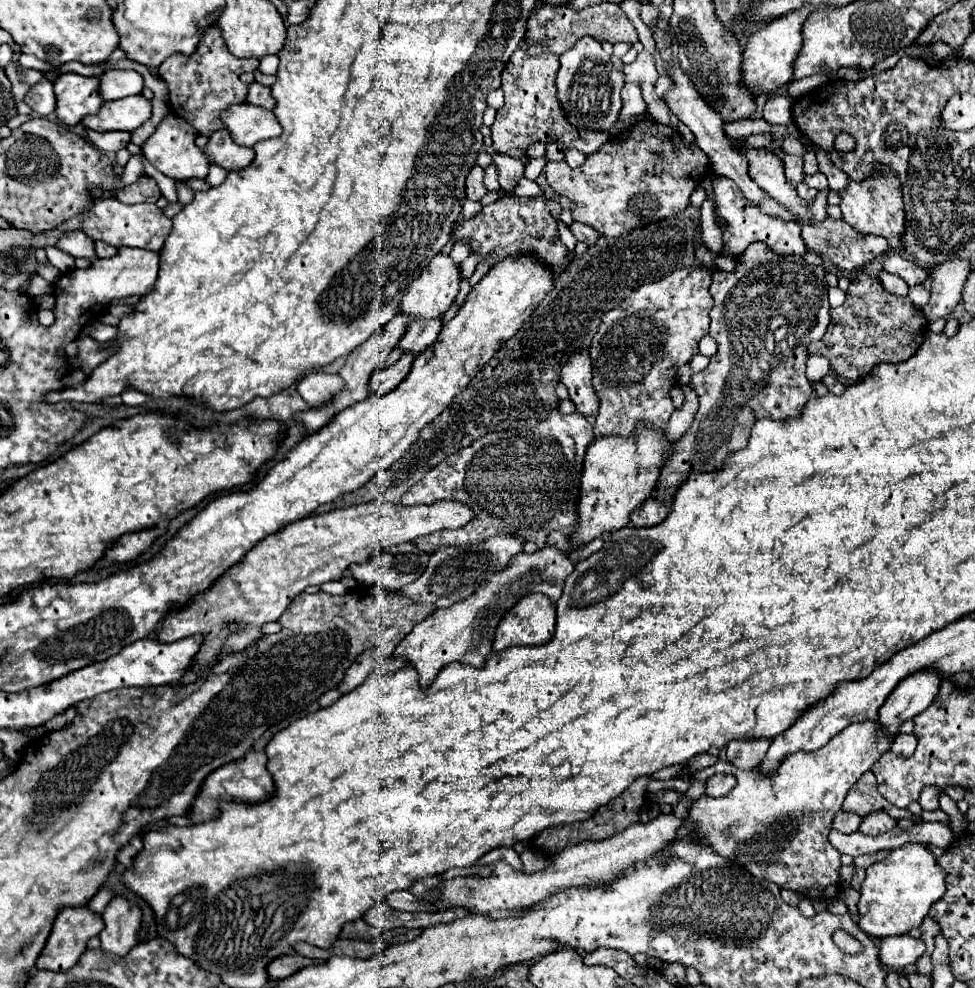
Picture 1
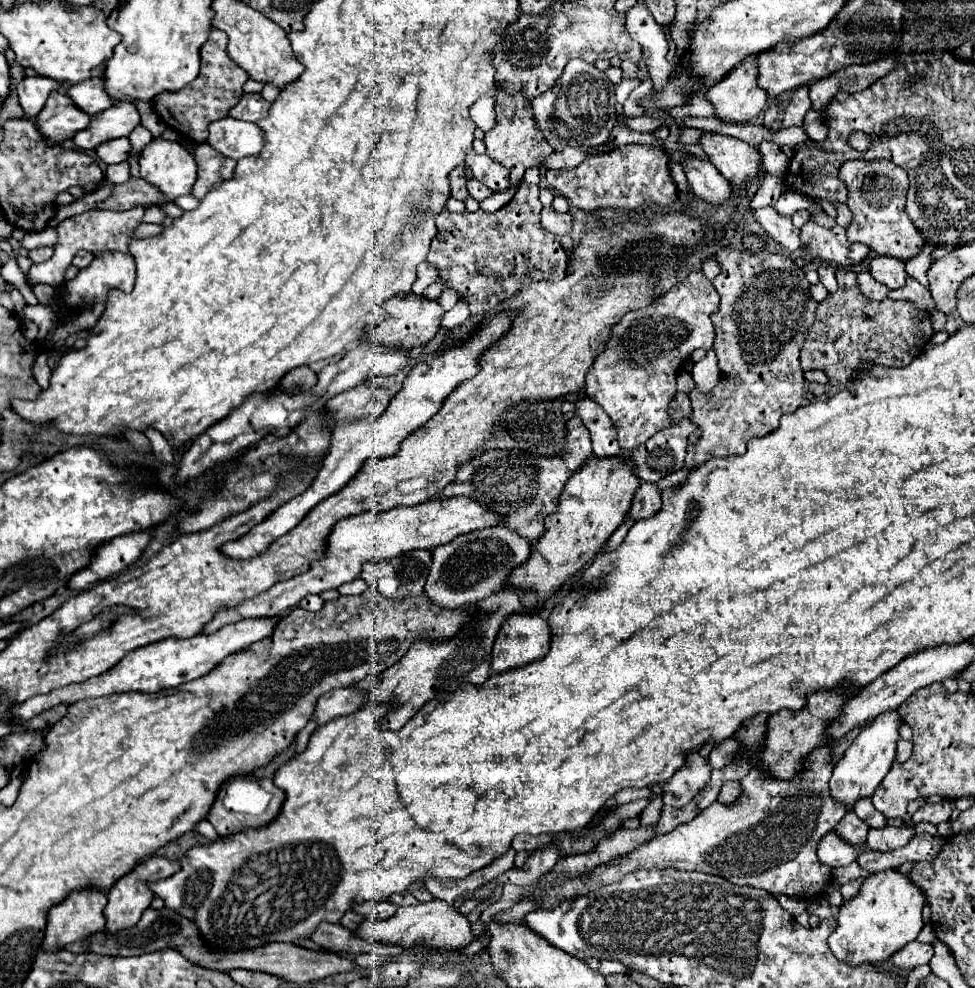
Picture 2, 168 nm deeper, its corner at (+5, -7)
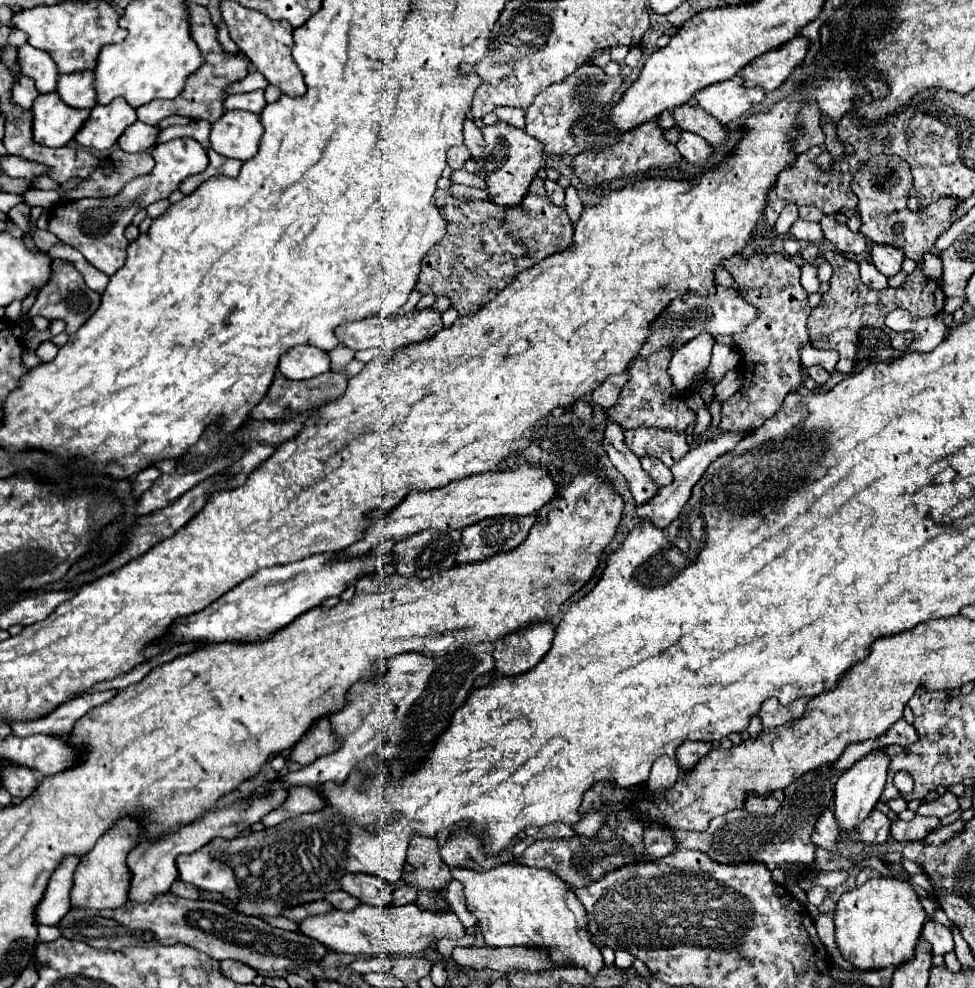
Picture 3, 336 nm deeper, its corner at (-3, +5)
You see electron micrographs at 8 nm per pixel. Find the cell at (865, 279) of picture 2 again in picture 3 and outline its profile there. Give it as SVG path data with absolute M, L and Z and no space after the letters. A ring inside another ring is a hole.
M863 260L859 266L861 266L861 280L863 280L869 288L873 288L873 290L883 290L883 288L887 288L887 278L875 268L875 264Z

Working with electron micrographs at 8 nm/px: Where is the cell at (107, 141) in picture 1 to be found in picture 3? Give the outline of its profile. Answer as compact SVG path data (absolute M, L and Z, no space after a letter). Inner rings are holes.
M137 120L135 124L131 124L131 126L123 132L123 136L119 136L117 144L119 144L119 148L123 148L125 152L149 150L149 148L153 146L157 134L159 134L159 128L153 128L153 126L143 124L143 122Z

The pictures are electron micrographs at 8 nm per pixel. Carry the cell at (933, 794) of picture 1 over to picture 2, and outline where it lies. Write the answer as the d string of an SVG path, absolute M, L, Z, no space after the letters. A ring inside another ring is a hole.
M943 800L939 804L925 804L911 816L911 820L913 820L913 824L919 824L919 822L931 822L931 824L947 822L953 808L955 808L953 800Z

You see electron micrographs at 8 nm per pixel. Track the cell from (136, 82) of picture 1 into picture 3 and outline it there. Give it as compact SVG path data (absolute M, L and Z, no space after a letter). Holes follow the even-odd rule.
M75 72L59 76L57 92L61 100L73 108L93 108L95 100L95 72Z

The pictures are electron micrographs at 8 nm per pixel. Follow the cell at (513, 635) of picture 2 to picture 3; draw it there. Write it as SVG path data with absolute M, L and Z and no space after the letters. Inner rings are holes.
M539 622L503 638L503 646L495 646L495 668L505 676L517 676L531 670L551 648L555 626Z

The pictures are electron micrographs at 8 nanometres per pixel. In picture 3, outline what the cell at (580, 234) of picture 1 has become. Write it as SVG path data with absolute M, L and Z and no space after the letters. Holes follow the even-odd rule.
M545 180L545 188L547 188L547 194L549 194L549 200L555 206L565 208L565 190L557 182L551 182L551 180Z

